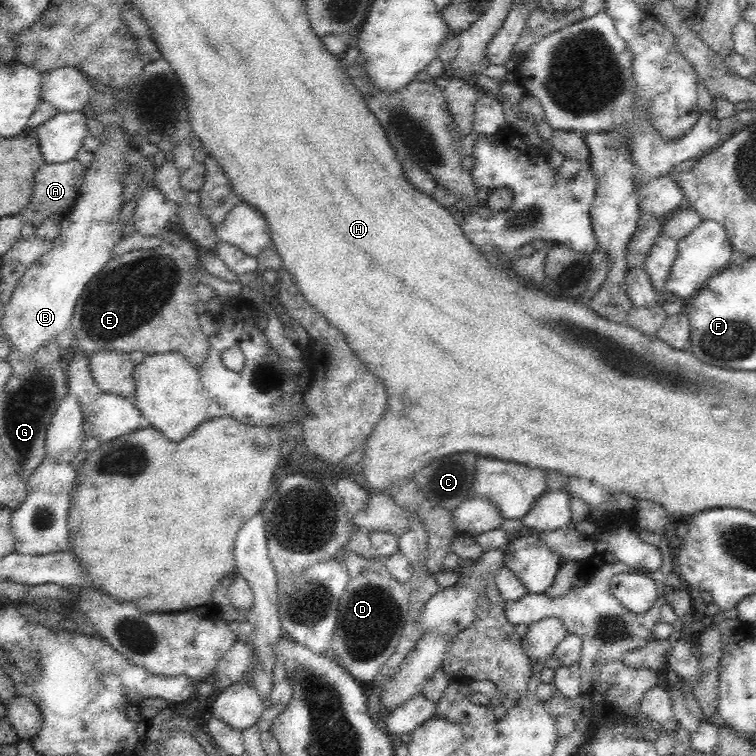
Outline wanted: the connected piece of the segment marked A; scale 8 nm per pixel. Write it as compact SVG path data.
M78 160L62 164L44 163L38 167L38 170L35 172L33 196L30 204L22 212L19 212L22 220L26 224L31 224L35 227L40 226L46 220L55 220L59 223L68 216L70 209L76 202L77 196L80 194L81 184L84 182L85 172L86 167L80 165Z

